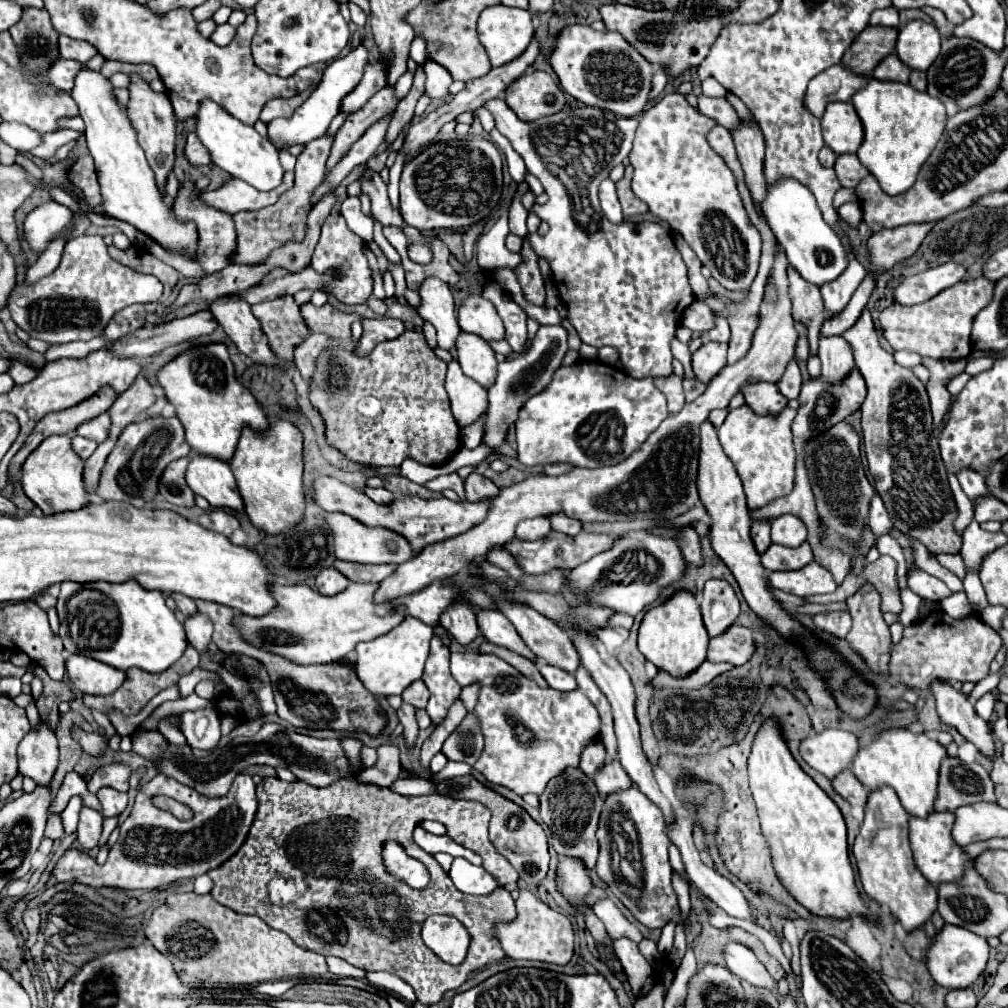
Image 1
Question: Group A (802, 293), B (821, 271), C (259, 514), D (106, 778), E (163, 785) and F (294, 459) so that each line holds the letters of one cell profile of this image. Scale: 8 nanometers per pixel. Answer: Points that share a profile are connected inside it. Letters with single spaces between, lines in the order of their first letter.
A
B
C F
D
E

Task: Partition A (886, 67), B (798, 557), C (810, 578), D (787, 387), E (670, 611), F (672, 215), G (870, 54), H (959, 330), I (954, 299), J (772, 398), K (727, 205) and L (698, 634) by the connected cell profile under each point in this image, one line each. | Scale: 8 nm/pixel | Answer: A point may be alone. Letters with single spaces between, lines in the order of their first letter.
A
B
C
D
E L
F K
G
H I
J

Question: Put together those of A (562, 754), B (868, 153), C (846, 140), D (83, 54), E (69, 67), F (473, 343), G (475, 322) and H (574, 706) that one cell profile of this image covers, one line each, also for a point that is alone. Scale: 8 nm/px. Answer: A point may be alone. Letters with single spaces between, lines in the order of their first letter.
A H
B
C
D
E
F
G

